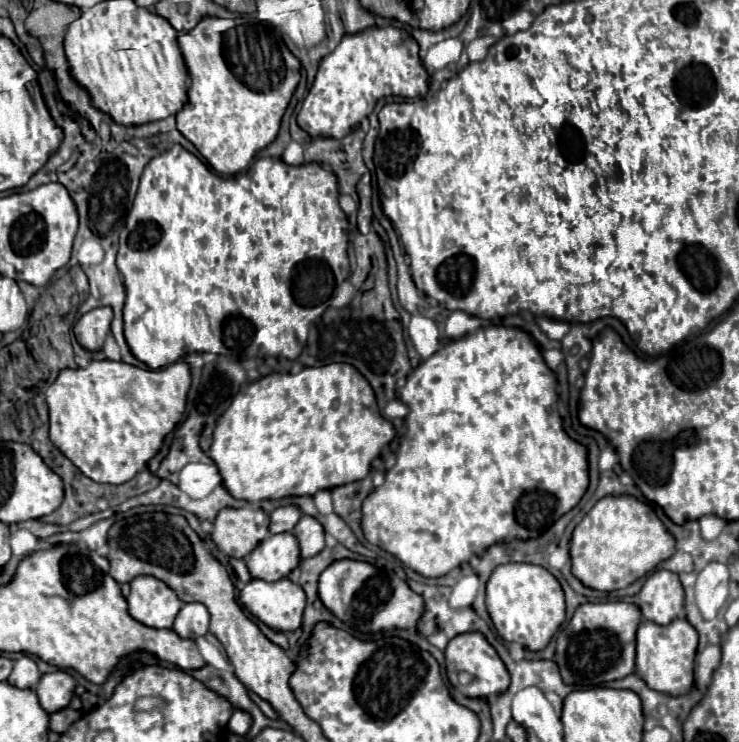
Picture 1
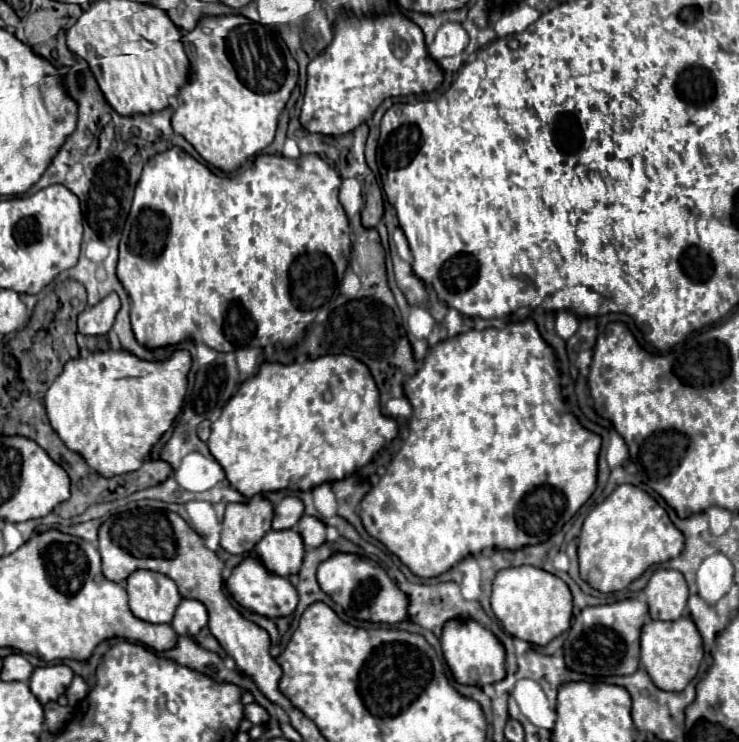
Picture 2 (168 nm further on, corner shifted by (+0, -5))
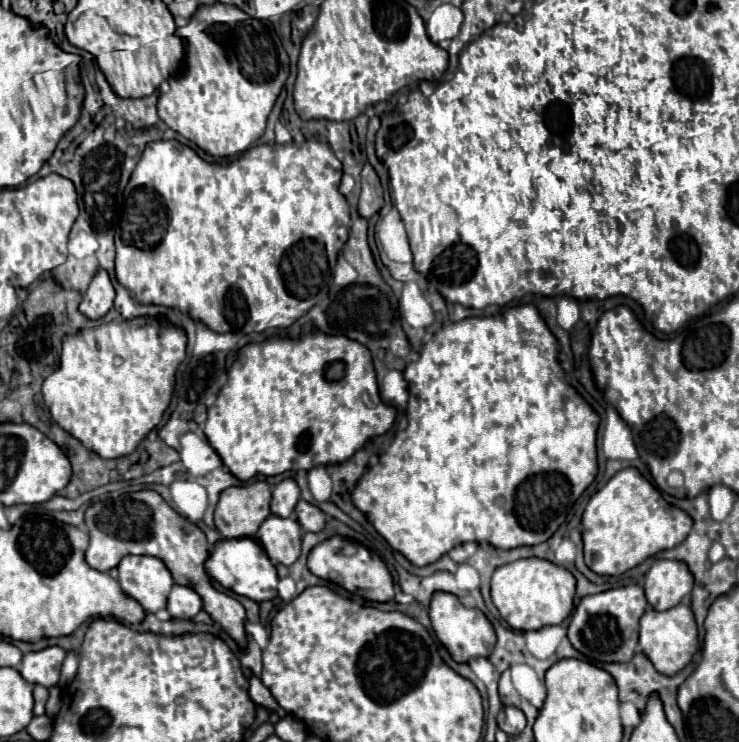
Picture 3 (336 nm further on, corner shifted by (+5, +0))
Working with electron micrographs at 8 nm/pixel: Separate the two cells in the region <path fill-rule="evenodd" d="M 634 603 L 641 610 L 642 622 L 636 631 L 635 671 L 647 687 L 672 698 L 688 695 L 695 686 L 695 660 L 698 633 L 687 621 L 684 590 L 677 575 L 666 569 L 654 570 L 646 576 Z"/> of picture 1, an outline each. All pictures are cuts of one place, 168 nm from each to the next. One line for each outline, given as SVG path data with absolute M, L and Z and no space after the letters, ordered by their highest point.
M660 569L646 578L643 588L634 598L634 603L641 610L642 620L669 625L677 618L684 618L684 590L677 575Z
M677 618L669 625L657 625L642 620L636 631L635 671L647 687L654 691L666 693L672 698L688 695L695 686L695 660L698 654L698 633L687 621Z

